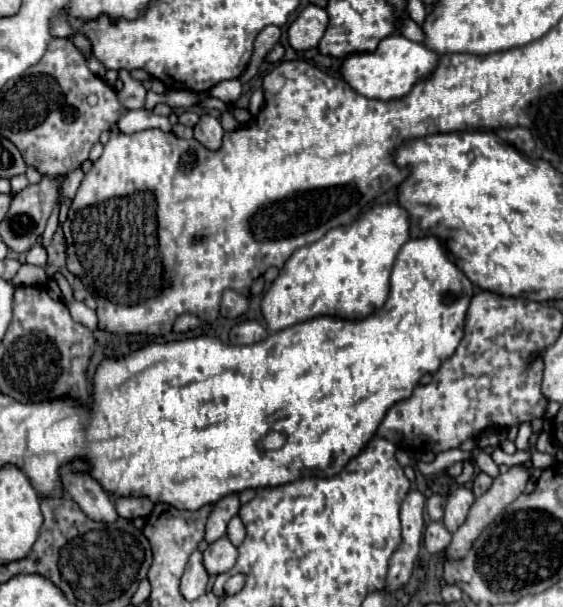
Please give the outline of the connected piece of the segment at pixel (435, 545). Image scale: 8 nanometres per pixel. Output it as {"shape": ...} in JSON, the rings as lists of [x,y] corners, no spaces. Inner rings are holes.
{"shape":[[[431,522],[425,528],[425,548],[435,554],[435,552],[443,552],[449,544],[451,544],[451,532],[443,526],[443,522]]]}

